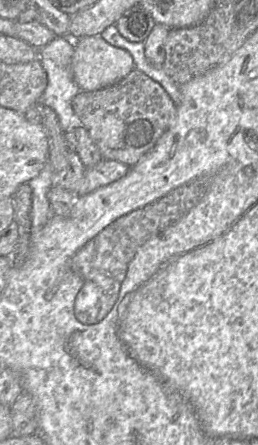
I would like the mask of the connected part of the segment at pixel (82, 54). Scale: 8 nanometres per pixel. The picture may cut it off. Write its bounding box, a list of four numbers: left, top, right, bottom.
[72,34,133,91]

